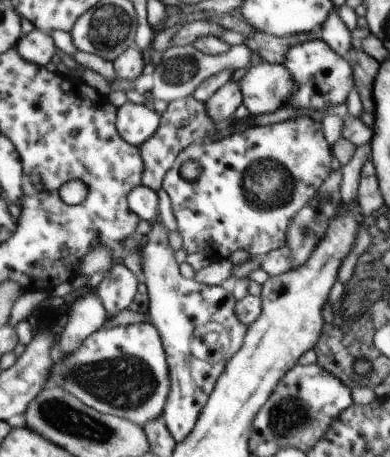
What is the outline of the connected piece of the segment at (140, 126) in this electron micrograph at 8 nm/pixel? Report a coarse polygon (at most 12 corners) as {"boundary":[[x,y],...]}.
{"boundary":[[131,101],[115,121],[127,144],[140,147],[159,128],[159,114]]}

